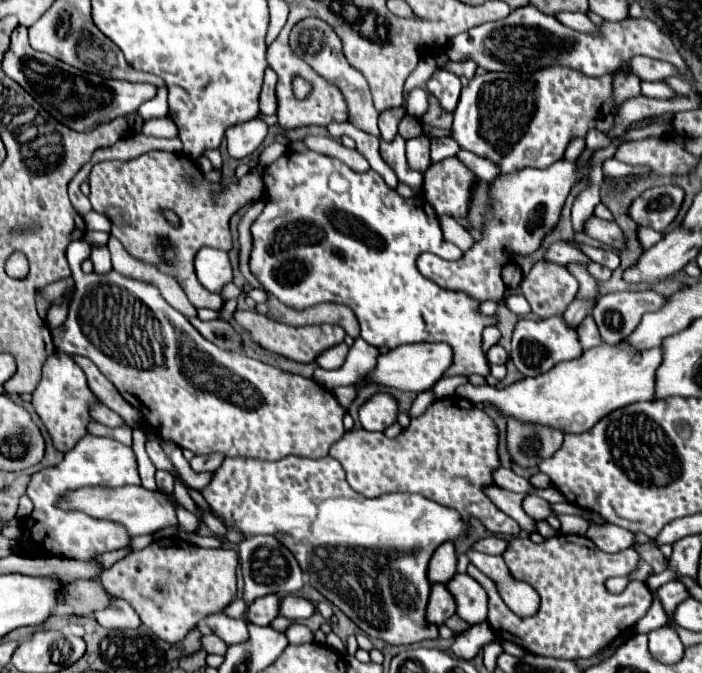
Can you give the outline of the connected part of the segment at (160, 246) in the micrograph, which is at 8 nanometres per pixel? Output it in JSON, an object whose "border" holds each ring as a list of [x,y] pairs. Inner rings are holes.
{"border":[[[149,151],[149,153],[145,153],[145,155],[137,157],[137,159],[129,159],[129,161],[101,161],[101,163],[97,163],[93,167],[91,175],[89,175],[89,185],[91,185],[89,201],[91,201],[93,209],[99,211],[99,213],[105,213],[111,219],[111,235],[117,237],[133,257],[137,257],[137,259],[141,259],[145,263],[157,265],[163,273],[169,273],[171,277],[175,277],[193,307],[197,307],[197,309],[201,309],[201,307],[219,309],[221,299],[213,297],[213,293],[209,293],[195,277],[193,257],[201,247],[221,247],[225,251],[233,247],[231,231],[229,231],[229,219],[243,205],[259,201],[259,197],[263,193],[263,171],[259,167],[251,169],[237,183],[229,183],[229,185],[209,183],[201,175],[195,161],[191,161],[191,159],[187,159],[187,157],[179,155],[179,153]],[[165,209],[173,211],[179,217],[181,223],[177,227],[171,225],[163,217]]]}

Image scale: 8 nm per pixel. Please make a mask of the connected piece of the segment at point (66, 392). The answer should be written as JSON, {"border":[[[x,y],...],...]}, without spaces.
{"border":[[[55,351],[43,365],[41,383],[33,391],[33,407],[45,423],[59,451],[67,453],[81,437],[87,435],[87,423],[91,421],[89,401],[97,401],[97,397],[89,393],[89,387],[85,385],[85,375],[81,373],[81,369],[77,369],[77,363],[67,353]]]}

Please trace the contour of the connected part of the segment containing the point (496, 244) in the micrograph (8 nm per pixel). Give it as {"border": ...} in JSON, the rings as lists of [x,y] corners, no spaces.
{"border":[[[561,159],[545,169],[521,169],[511,175],[499,175],[491,187],[491,207],[485,215],[483,239],[477,241],[457,261],[445,261],[437,255],[423,253],[417,259],[419,271],[431,281],[439,283],[441,287],[453,291],[465,291],[477,301],[503,299],[505,285],[501,279],[501,269],[503,265],[509,263],[509,253],[527,255],[539,249],[543,237],[557,225],[563,201],[567,199],[573,185],[589,177],[591,161],[585,159],[581,169],[579,163],[581,159],[575,161]]]}

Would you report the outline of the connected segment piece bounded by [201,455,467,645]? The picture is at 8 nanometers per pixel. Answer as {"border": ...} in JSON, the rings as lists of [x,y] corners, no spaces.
{"border":[[[289,455],[273,463],[253,457],[225,457],[213,473],[211,483],[201,489],[201,495],[227,529],[237,529],[245,537],[273,535],[285,545],[295,555],[301,571],[309,573],[309,583],[337,605],[365,635],[383,639],[389,645],[439,639],[439,627],[425,619],[431,589],[427,585],[427,563],[441,543],[455,541],[465,533],[467,525],[457,517],[455,509],[411,493],[367,499],[349,487],[341,463],[329,455],[321,459]]]}

